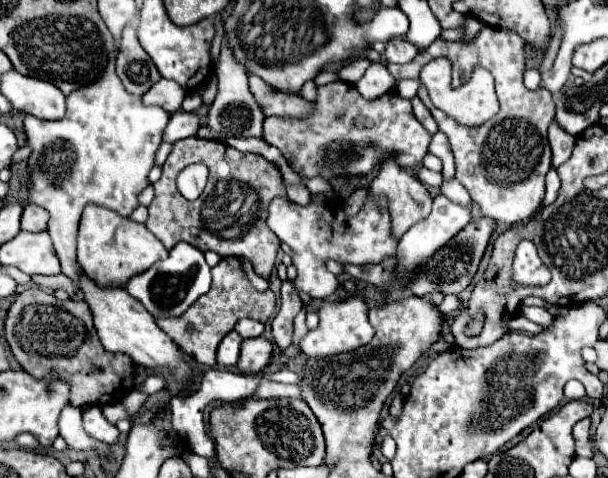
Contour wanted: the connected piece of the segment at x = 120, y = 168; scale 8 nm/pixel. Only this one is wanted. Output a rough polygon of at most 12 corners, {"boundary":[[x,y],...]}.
{"boundary":[[113,61],[25,115],[29,203],[83,299],[85,205],[121,217],[149,185],[167,111],[125,91]]}

